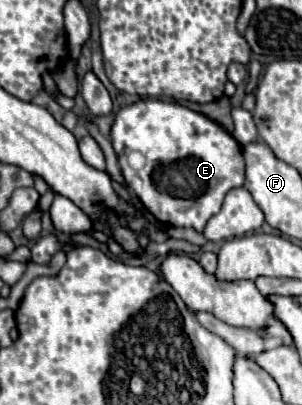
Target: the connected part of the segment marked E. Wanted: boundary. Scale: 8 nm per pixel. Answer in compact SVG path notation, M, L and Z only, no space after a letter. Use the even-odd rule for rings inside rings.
M146 99L122 107L114 119L110 141L132 193L168 227L190 227L204 233L204 225L220 211L226 193L244 185L242 147L232 133L176 101ZM132 153L140 155L136 167L128 161Z

